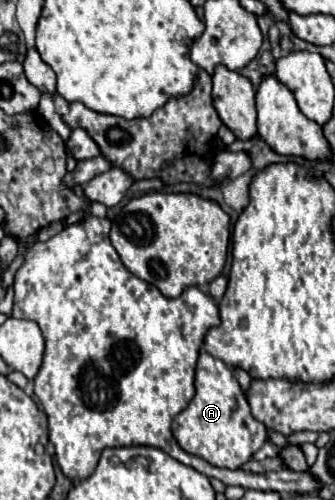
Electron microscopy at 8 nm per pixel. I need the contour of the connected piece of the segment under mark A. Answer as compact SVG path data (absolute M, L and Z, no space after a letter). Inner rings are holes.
M201 352L197 360L195 390L197 392L189 406L173 420L175 440L185 452L207 460L211 466L239 470L263 446L267 428L253 418L249 402L229 366L207 352Z

